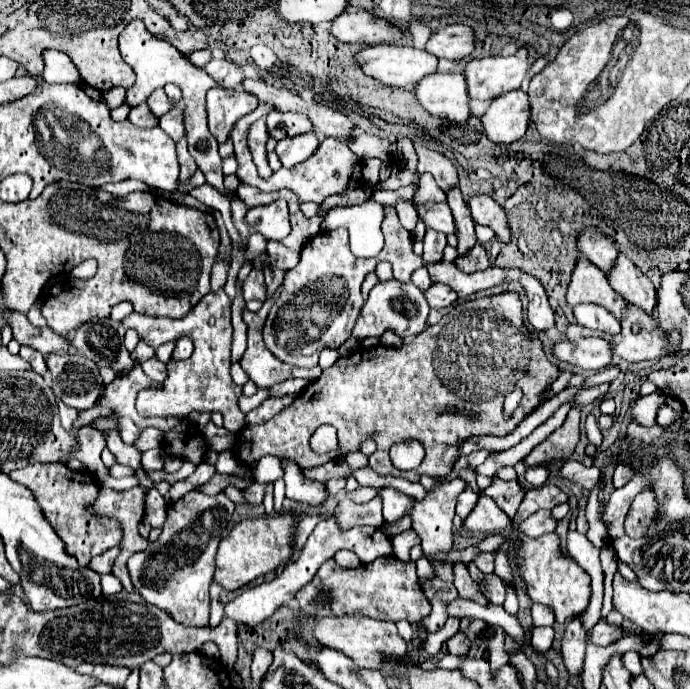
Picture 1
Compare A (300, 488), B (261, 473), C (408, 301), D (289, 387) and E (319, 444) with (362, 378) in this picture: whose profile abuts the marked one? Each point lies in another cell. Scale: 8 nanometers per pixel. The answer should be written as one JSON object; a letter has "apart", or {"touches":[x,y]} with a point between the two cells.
{"A":{"touches":[294,461]},"B":{"touches":[265,455]},"C":{"touches":[349,355]},"D":{"touches":[304,388]},"E":{"touches":[337,438]}}

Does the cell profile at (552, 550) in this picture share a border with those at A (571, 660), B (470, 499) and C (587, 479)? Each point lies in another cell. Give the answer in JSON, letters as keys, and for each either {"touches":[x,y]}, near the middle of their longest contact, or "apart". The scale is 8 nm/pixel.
{"A":{"touches":[573,617]},"B":"apart","C":"apart"}

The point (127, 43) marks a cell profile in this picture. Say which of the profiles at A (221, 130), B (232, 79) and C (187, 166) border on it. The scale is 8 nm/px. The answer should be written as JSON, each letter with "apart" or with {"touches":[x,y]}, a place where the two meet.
{"A":{"touches":[207,117]},"B":{"touches":[210,76]},"C":{"touches":[190,153]}}

